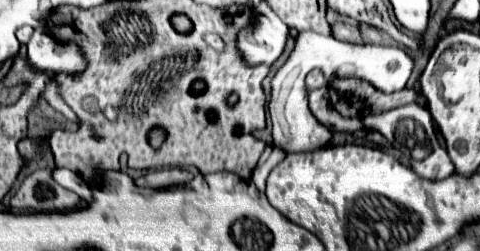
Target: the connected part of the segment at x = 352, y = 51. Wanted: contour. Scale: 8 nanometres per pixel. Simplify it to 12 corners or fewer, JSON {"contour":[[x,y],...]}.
{"contour":[[303,31],[271,79],[273,143],[287,153],[327,145],[331,131],[309,109],[305,77],[359,79],[381,93],[369,45],[339,45]]}

